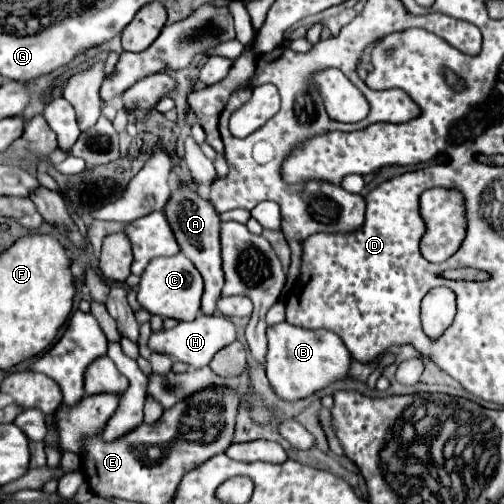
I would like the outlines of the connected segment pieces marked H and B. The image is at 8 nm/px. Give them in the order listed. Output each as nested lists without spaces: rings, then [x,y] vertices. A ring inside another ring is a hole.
[[[200,314],[192,322],[178,322],[178,326],[174,326],[172,330],[152,332],[150,340],[148,340],[148,348],[152,352],[158,352],[158,354],[174,356],[176,360],[180,360],[180,362],[184,362],[192,368],[204,368],[204,366],[210,364],[210,360],[214,358],[214,354],[220,348],[228,346],[234,340],[236,340],[236,330],[234,330],[234,324],[228,318]]]
[[[286,322],[268,328],[268,354],[266,374],[278,394],[286,402],[296,402],[314,392],[348,378],[352,356],[340,336],[330,330],[304,330]]]

